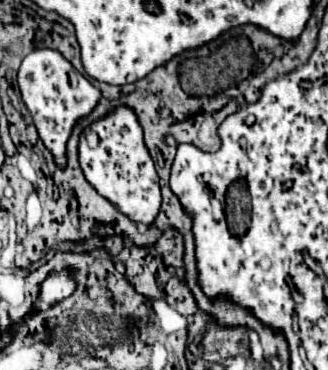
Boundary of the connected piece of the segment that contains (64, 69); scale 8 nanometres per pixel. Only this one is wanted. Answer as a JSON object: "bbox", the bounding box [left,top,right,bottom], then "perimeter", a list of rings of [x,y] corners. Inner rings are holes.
{"bbox":[18,49,102,169],"perimeter":[[[34,49],[28,53],[18,71],[18,87],[22,101],[28,107],[38,135],[46,149],[52,153],[56,165],[66,169],[66,145],[80,119],[86,119],[96,105],[102,101],[102,91],[94,87],[84,75],[80,75],[70,61],[64,59],[60,51],[54,49]]]}

